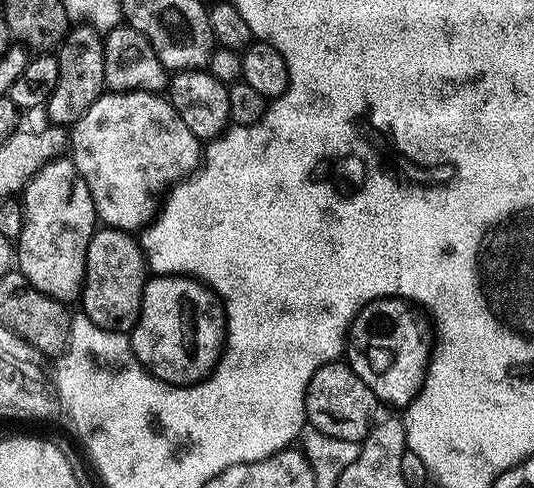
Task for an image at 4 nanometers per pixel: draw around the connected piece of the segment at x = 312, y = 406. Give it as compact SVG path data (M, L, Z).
M337 359L331 364L320 366L312 374L306 391L306 422L313 431L328 434L332 438L344 438L344 442L361 442L365 440L375 423L374 407L379 407L378 397L368 390L364 378L350 369L349 364Z

